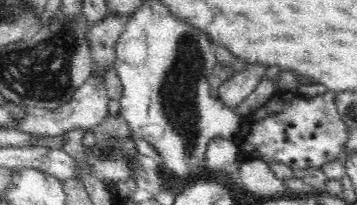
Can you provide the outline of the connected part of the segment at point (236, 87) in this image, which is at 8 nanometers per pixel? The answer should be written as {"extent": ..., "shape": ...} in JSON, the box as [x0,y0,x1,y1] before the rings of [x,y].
{"extent":[217,63,267,112],"shape":[[[246,63],[245,70],[236,72],[231,80],[219,86],[217,99],[222,101],[228,109],[237,112],[237,106],[259,86],[266,70],[267,66],[262,64]]]}

